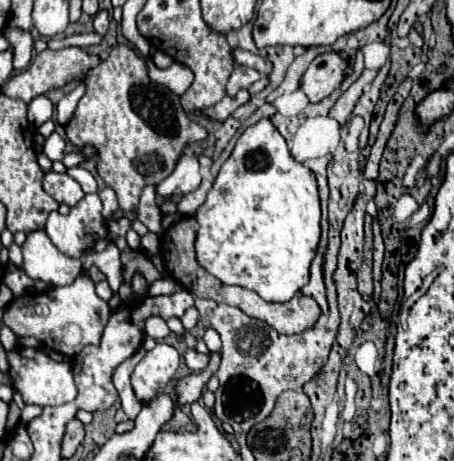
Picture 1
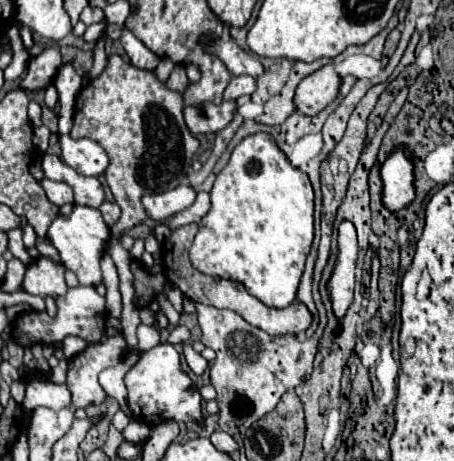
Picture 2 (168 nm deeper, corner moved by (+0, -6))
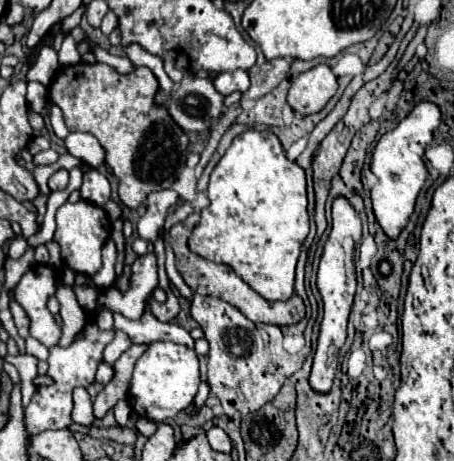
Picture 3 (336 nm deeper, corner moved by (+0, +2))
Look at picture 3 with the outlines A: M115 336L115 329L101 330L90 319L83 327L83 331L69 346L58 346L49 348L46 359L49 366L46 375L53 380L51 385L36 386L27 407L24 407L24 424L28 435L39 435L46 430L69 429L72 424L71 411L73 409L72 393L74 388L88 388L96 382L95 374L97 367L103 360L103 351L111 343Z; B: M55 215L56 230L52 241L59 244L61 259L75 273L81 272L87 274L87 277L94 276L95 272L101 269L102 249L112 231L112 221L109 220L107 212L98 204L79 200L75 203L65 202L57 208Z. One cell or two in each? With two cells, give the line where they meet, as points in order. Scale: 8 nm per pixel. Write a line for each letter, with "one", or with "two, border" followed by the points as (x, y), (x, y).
A: one
B: one

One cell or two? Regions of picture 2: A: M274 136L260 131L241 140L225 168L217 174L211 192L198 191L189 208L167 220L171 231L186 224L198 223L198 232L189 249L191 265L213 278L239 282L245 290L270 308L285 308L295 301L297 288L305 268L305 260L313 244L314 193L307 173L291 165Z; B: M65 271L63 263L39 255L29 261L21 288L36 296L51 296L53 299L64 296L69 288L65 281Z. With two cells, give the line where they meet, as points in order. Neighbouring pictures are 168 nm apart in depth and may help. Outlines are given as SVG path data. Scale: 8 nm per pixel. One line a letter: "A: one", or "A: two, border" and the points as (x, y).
A: two, border (210, 193), (210, 208), (197, 222)
B: one

